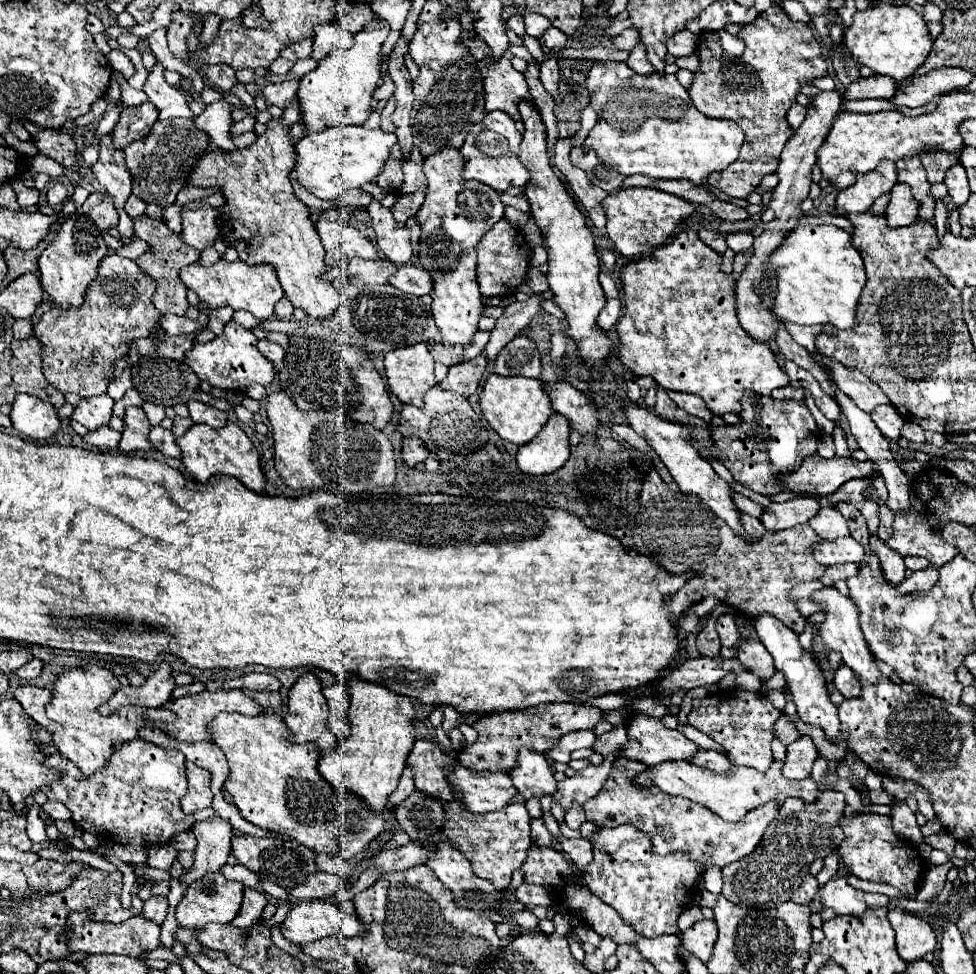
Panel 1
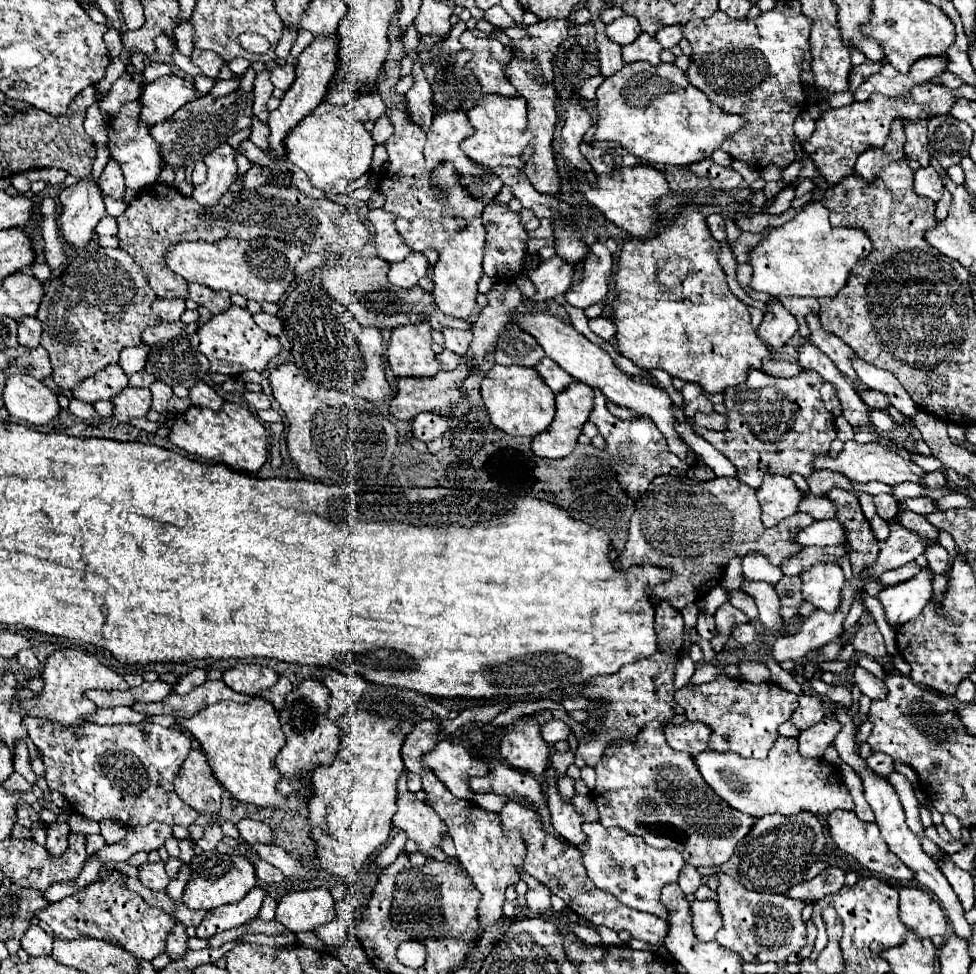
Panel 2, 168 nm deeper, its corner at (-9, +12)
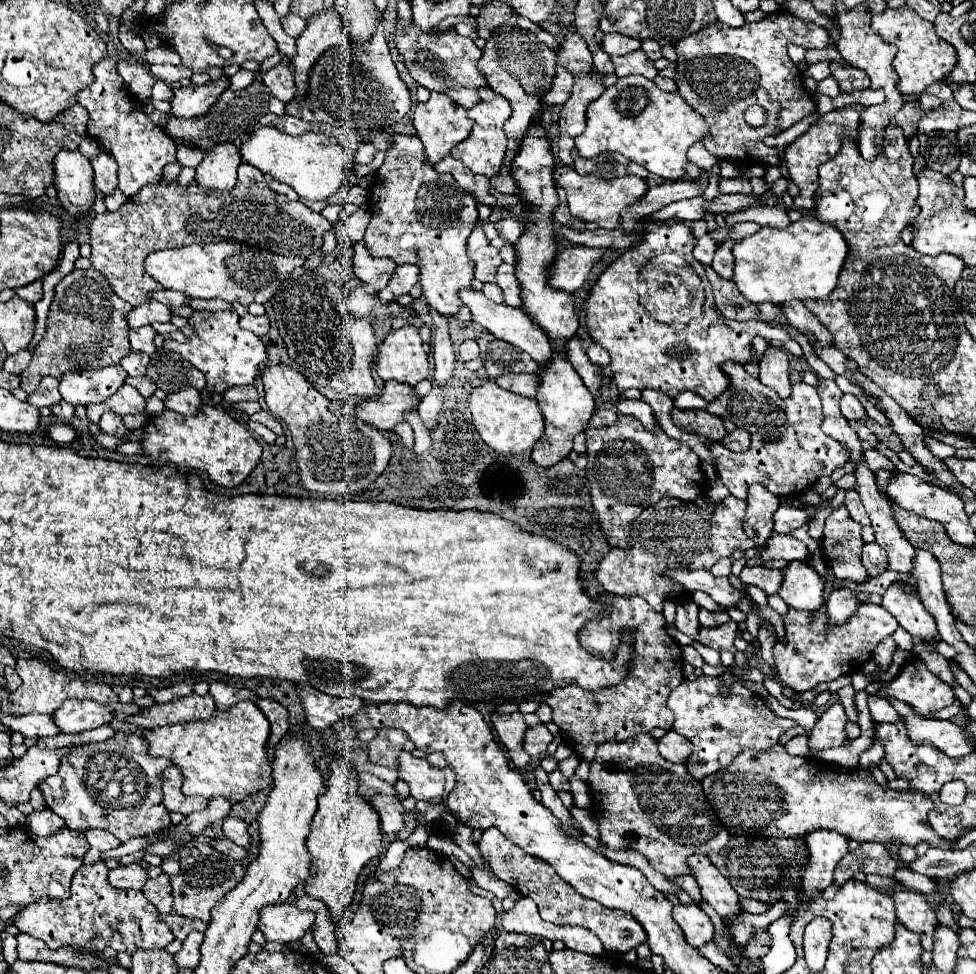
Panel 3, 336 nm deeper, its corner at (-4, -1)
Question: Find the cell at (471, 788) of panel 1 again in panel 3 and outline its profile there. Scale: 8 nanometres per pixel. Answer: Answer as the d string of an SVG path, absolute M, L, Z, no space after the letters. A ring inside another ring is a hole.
M401 751L397 757L397 775L401 781L409 783L409 795L417 801L443 799L445 773L431 767L425 759L417 759L409 751Z

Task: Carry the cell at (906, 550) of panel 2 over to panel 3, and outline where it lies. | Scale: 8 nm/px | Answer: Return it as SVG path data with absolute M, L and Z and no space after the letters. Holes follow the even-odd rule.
M847 587L843 589L835 589L829 597L829 603L827 603L827 617L829 617L829 623L831 625L841 625L845 623L857 609L857 601L855 601L855 593Z

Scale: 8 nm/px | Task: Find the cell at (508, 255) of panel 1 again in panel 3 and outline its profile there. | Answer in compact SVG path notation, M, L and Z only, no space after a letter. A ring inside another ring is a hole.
M475 227L467 239L467 255L475 263L475 277L483 283L493 283L497 267L503 263L499 249L491 247L483 235L483 227Z

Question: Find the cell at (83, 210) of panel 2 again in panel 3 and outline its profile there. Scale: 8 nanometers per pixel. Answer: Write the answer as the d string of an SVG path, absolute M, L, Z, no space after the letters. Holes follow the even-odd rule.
M61 151L53 161L57 197L73 217L89 219L89 207L95 201L93 167L79 151Z

